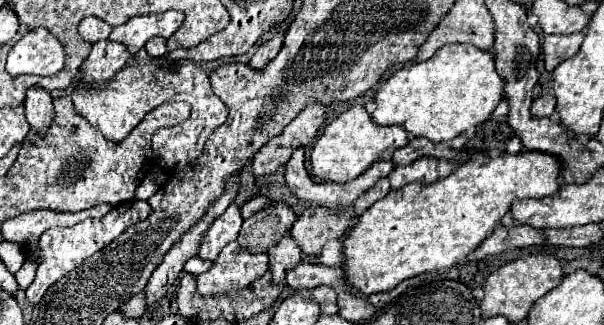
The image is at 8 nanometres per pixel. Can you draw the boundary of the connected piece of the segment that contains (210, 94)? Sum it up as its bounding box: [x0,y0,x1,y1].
[72,62,228,173]

